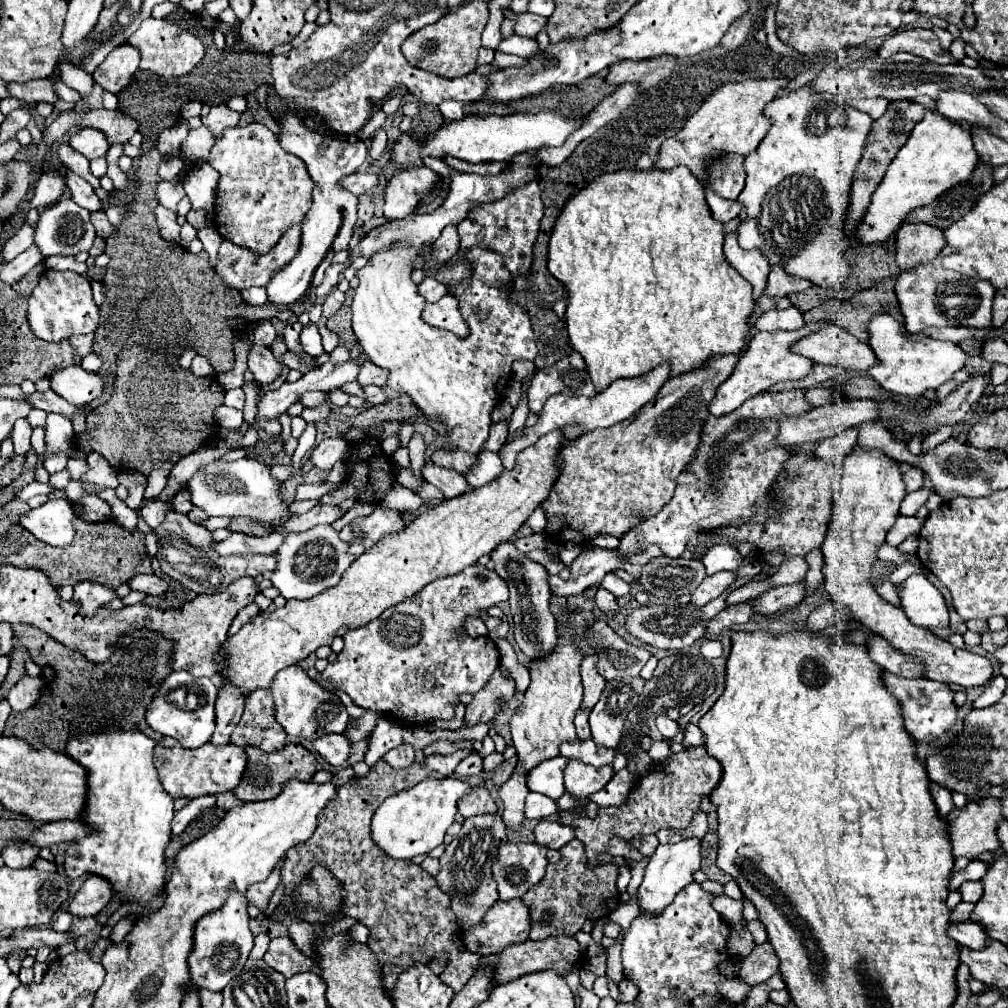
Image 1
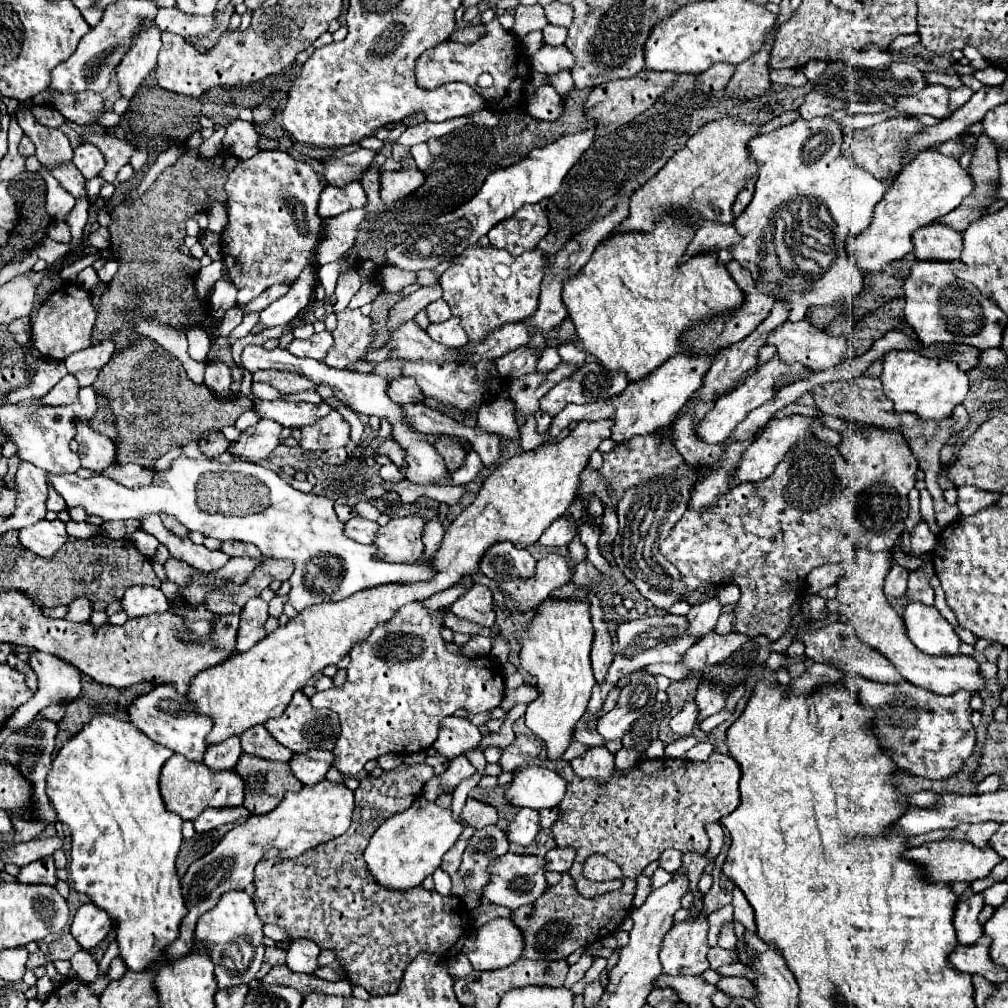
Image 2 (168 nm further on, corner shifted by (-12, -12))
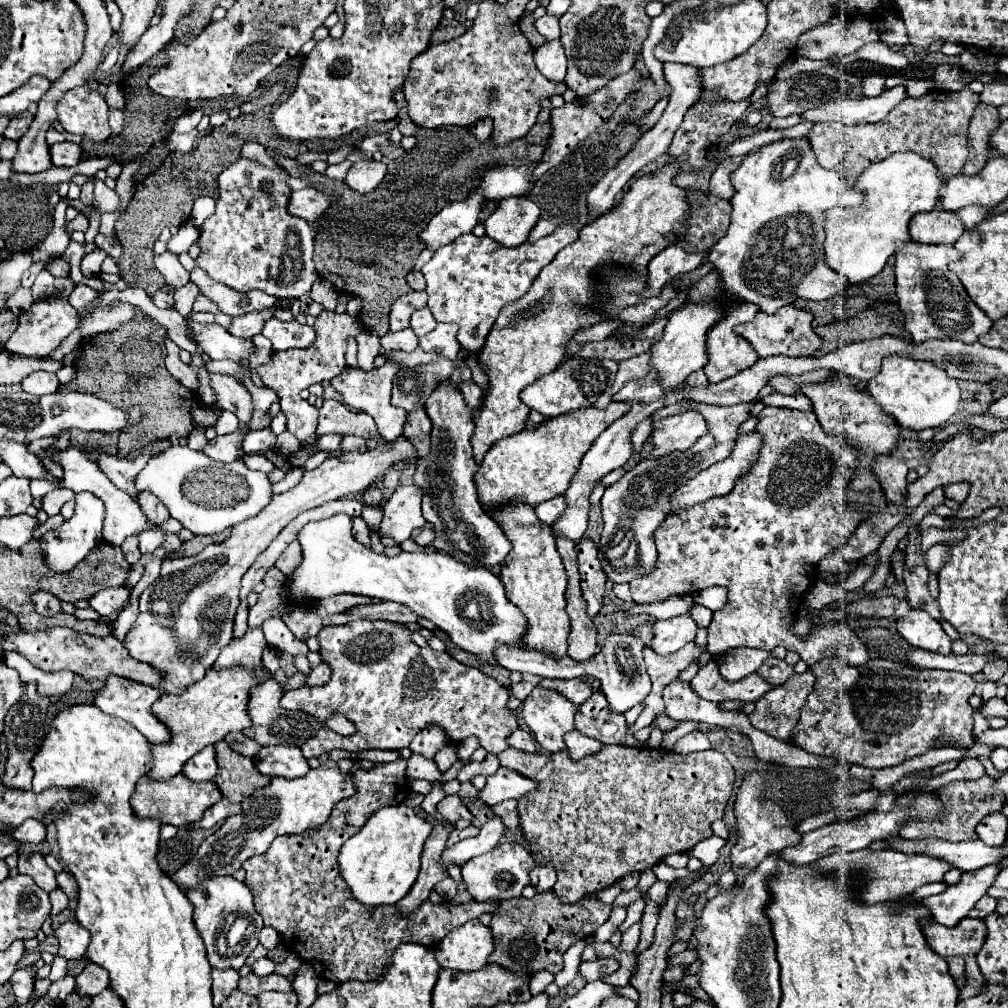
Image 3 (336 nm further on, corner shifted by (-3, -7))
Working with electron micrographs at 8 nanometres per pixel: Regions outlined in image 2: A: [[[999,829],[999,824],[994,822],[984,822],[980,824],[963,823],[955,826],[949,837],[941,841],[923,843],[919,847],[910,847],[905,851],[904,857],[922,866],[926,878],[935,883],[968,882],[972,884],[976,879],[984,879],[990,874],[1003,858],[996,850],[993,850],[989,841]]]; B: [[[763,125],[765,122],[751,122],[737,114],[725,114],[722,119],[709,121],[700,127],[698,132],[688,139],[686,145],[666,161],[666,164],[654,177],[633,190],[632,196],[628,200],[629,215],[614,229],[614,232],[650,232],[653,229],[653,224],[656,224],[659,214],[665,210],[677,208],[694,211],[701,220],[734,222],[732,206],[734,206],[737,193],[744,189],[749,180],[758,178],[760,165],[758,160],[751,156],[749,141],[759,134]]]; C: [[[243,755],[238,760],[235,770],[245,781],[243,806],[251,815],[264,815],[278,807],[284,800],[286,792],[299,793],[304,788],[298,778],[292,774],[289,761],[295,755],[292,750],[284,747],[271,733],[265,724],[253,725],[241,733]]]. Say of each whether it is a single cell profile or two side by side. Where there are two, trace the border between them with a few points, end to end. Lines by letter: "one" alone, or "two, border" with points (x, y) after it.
A: two, border (948, 837), (965, 839), (980, 847), (988, 845)
B: one
C: two, border (243, 753), (246, 752), (269, 760), (288, 762)

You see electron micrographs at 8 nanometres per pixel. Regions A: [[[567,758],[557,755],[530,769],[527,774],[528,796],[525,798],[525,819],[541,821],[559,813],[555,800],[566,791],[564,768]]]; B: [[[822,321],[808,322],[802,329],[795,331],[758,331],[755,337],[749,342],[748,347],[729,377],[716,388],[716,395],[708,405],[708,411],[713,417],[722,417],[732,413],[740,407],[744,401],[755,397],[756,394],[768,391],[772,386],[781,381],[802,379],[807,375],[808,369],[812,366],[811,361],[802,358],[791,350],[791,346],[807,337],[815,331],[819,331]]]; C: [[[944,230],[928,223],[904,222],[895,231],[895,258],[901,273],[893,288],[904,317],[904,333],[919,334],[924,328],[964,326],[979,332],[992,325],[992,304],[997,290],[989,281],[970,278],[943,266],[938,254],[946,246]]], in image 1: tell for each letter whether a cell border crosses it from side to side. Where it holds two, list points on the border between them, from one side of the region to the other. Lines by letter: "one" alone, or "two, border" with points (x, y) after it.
A: two, border (529, 792), (539, 792), (555, 799)
B: one
C: two, border (937, 257), (926, 262), (919, 262), (912, 268), (901, 270)

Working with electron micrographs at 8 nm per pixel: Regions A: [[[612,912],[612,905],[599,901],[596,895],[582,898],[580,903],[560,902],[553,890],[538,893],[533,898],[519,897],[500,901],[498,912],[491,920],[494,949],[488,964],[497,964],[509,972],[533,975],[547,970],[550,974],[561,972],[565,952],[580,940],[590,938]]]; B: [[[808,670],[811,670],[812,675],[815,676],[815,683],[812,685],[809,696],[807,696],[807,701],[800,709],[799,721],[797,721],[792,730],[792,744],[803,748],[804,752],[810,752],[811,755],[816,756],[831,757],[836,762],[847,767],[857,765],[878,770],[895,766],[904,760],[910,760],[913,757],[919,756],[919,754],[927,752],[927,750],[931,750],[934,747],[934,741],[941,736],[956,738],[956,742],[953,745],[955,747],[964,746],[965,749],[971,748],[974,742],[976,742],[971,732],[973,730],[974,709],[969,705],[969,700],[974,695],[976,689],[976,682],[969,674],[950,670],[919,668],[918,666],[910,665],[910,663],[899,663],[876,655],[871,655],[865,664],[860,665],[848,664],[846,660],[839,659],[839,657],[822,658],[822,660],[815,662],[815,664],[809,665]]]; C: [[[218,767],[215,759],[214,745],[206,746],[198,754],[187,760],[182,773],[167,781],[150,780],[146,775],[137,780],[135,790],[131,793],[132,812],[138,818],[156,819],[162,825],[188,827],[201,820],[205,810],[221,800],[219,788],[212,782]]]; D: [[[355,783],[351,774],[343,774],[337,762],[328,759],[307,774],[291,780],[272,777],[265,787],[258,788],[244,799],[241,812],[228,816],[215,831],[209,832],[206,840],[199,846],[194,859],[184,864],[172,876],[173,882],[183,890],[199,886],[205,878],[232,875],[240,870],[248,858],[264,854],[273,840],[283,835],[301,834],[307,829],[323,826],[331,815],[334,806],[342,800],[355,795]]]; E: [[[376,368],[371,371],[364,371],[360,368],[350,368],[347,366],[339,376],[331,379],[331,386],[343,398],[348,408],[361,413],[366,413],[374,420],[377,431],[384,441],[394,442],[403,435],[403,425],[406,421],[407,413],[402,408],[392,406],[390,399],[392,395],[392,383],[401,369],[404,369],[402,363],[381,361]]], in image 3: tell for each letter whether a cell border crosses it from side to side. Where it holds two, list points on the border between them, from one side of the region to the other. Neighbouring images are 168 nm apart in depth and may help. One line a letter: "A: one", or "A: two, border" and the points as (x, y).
A: one
B: one
C: two, border (182, 772), (193, 781), (200, 782), (208, 779), (211, 781)
D: one
E: one

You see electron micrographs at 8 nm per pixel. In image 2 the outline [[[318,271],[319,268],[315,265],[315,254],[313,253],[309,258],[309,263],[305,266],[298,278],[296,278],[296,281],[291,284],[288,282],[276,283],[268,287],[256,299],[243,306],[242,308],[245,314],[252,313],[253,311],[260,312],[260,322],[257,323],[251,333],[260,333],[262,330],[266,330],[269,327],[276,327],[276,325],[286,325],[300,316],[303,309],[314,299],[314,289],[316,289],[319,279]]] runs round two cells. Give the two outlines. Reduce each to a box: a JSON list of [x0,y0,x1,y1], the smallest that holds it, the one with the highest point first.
[[251,253,319,333],[242,282,290,314]]

